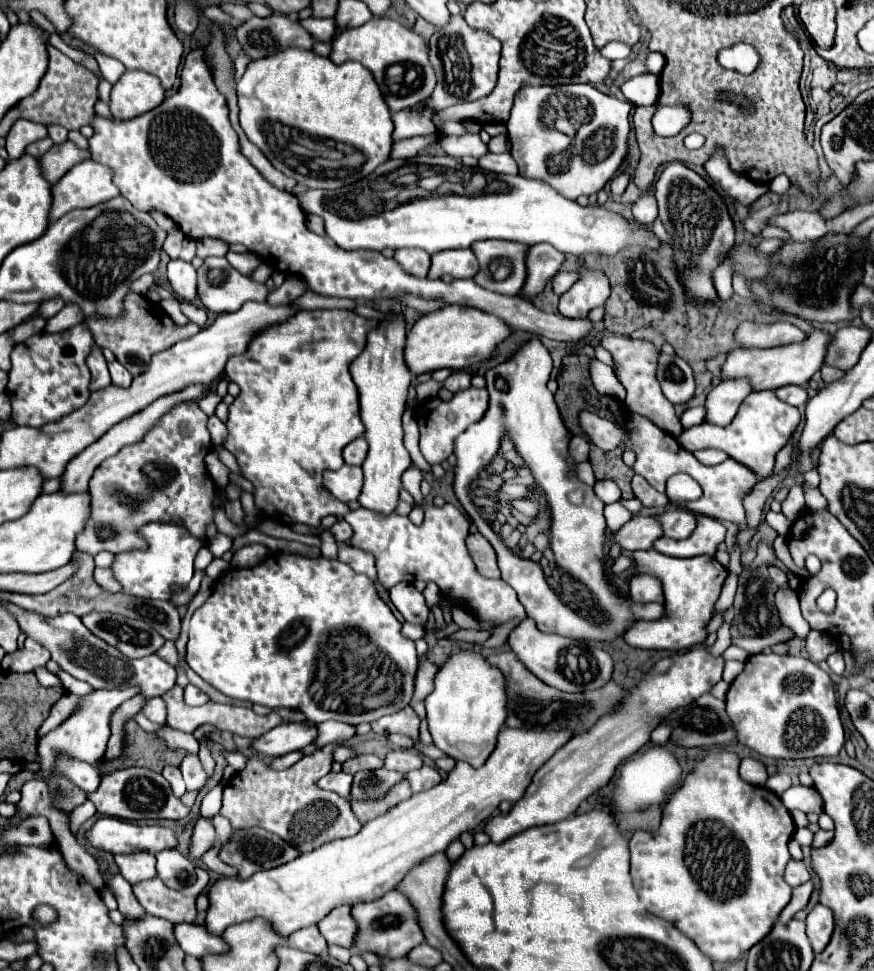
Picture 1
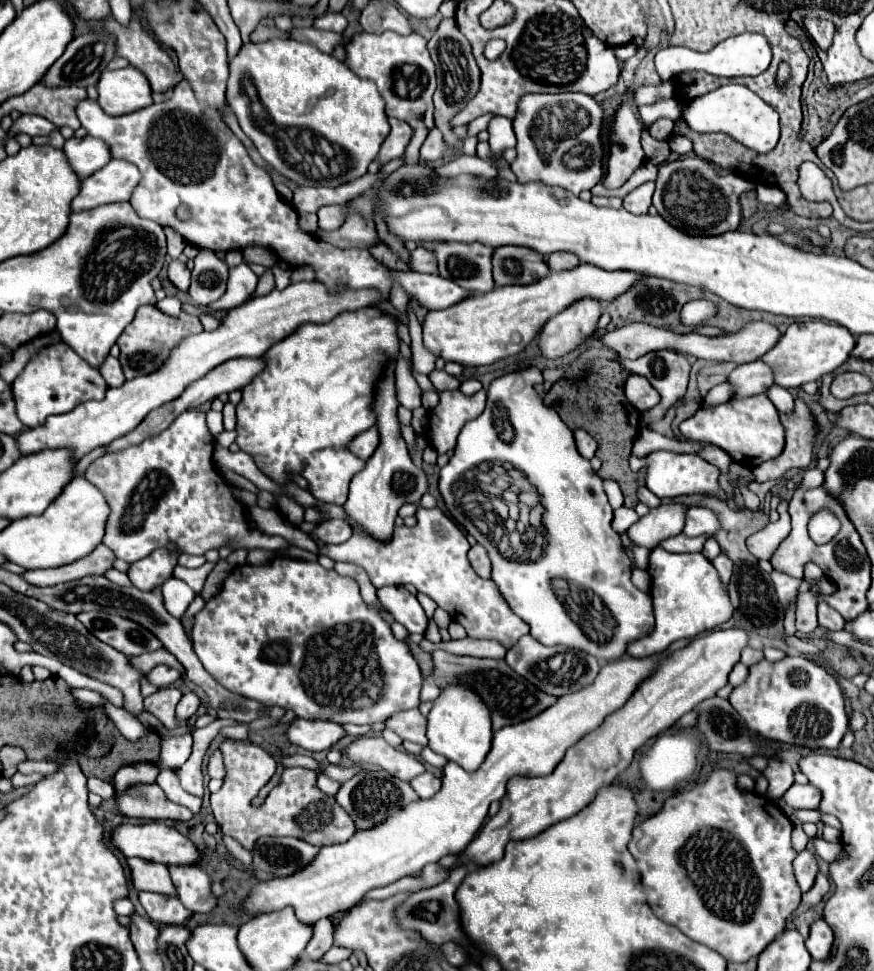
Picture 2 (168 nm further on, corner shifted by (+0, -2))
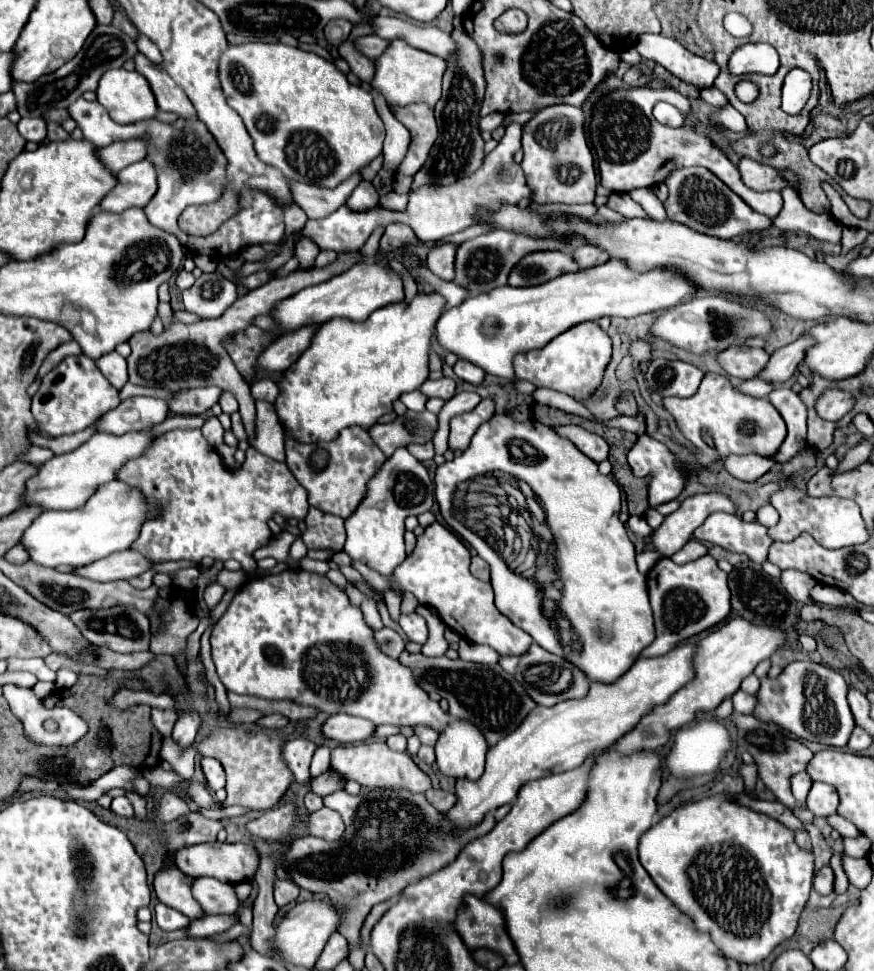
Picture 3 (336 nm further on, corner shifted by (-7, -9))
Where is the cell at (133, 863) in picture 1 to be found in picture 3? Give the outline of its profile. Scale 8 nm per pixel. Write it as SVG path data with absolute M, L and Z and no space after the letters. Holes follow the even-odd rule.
M161 866L155 874L153 890L155 890L155 896L159 902L179 910L181 914L185 914L191 920L197 920L203 916L203 912L201 912L201 906L191 896L191 890L189 890L191 882L193 882L193 878L185 876L175 866L173 868Z

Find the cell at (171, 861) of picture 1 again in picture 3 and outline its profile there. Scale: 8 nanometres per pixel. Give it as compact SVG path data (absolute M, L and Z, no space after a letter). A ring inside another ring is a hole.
M197 878L191 884L191 894L203 908L203 914L235 914L239 900L233 892L233 886L217 878Z

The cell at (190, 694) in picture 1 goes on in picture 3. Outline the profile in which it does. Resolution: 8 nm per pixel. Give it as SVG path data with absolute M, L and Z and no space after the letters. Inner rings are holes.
M187 708L179 714L179 720L175 722L175 730L173 730L173 740L179 742L181 746L189 746L195 742L197 730L201 726L201 716L197 710Z

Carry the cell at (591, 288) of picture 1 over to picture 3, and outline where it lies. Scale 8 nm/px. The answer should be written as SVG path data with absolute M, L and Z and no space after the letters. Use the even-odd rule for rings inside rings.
M583 322L565 330L563 334L559 334L539 350L517 354L513 366L515 366L515 376L519 380L529 380L537 388L547 386L565 392L573 398L587 398L601 384L599 376L603 376L609 358L611 358L611 338L607 336L607 332L603 332L597 322Z

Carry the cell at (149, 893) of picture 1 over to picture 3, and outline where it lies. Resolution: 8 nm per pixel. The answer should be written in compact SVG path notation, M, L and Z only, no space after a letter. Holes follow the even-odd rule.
M165 904L155 906L155 920L157 920L159 928L167 930L167 932L181 930L181 928L187 928L191 924L191 920L185 914L181 914L181 912L165 906Z

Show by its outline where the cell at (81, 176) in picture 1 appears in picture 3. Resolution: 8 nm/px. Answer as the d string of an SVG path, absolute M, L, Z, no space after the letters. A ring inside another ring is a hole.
M149 160L127 166L117 174L117 186L99 202L103 212L123 212L127 208L143 208L157 190L155 168Z

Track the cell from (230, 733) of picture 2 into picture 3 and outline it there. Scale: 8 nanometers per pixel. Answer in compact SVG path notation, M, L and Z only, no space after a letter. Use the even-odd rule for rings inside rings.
M271 714L271 716L263 716L257 720L257 726L261 728L267 728L267 730L281 730L289 724L289 720L281 714Z

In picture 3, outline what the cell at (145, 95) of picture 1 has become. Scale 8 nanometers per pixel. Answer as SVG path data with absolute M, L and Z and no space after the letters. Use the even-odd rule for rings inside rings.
M125 68L103 74L97 88L97 102L103 104L109 110L111 120L119 124L149 120L157 114L149 82L141 74L127 72Z

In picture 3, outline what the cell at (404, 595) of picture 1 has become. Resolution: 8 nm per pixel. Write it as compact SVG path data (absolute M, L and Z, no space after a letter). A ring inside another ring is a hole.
M417 612L401 614L399 626L401 626L403 632L409 636L411 642L425 644L425 640L427 640L427 622L425 622L425 618L423 618L421 614L417 614Z

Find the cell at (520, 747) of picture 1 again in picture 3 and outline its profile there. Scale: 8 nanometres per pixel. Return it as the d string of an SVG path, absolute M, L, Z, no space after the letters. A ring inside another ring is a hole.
M685 642L663 656L637 658L637 662L619 680L611 684L591 682L587 696L581 700L559 702L551 708L537 706L531 710L513 734L505 736L489 750L485 774L477 782L465 778L457 780L457 804L445 814L445 818L449 818L449 822L457 822L461 830L465 830L465 826L477 826L487 812L511 804L525 782L573 770L581 766L591 752L609 748L617 738L635 728L641 714L651 712L653 706L671 698L693 678L693 652L695 644Z

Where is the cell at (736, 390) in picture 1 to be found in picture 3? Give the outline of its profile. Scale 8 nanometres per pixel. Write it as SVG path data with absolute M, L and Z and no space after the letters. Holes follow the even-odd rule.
M797 338L793 344L775 350L771 354L767 366L761 370L761 376L757 376L757 378L767 380L771 384L787 382L795 374L797 366L803 362L805 350L811 346L809 342L811 342L811 338Z

